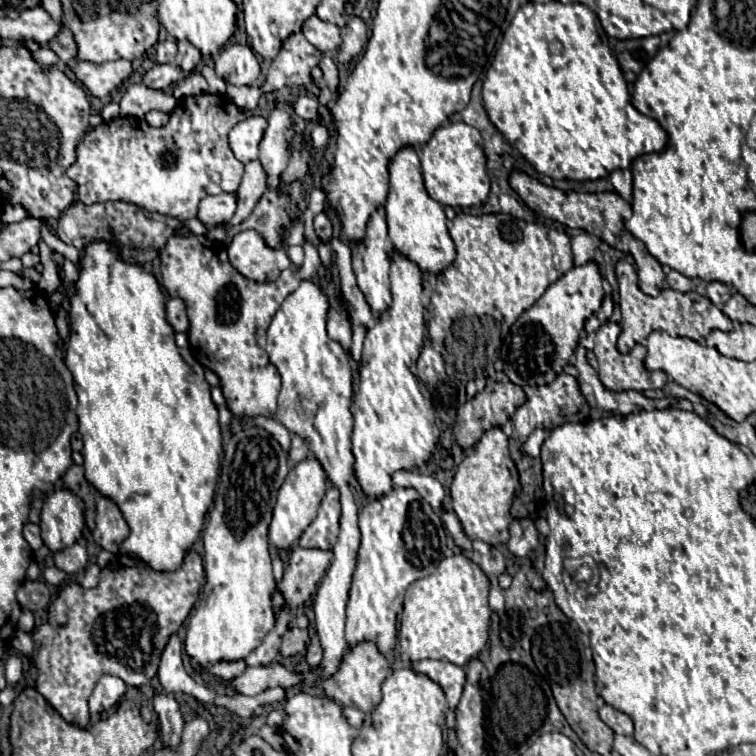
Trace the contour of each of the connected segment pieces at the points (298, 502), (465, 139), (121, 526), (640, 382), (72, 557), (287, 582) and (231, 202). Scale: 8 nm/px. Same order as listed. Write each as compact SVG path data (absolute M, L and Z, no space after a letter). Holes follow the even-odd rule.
M306 458L288 472L282 488L278 490L278 500L268 530L268 540L278 552L288 552L298 542L300 534L316 518L316 510L320 506L320 500L324 498L324 492L326 492L326 472L318 460Z
M464 122L436 128L432 138L422 148L420 162L422 162L422 176L426 190L442 206L476 208L488 200L490 178L486 172L484 140L476 128Z
M106 496L96 498L96 528L94 540L108 552L118 554L122 542L128 538L130 528L120 512L120 508Z
M606 322L598 332L596 332L596 346L594 354L598 360L598 376L600 382L610 390L610 392L628 392L628 390L638 390L644 392L646 388L660 390L666 384L666 374L664 372L654 372L646 370L644 358L647 350L641 344L637 344L627 354L621 354L616 348L616 341L620 334L620 326L616 322ZM606 346L606 348L602 348Z
M74 544L70 548L64 548L60 552L54 554L54 564L58 570L66 572L66 574L72 574L72 572L78 572L86 566L88 562L88 554L86 554L86 546L82 544Z
M296 546L290 554L290 562L288 568L284 570L284 578L280 584L280 592L284 594L286 604L292 608L302 606L304 600L316 592L330 562L332 562L330 550L316 548L310 550Z
M216 194L216 196L208 196L200 202L198 208L198 220L206 226L220 226L224 222L228 222L238 206L238 198L236 194Z

